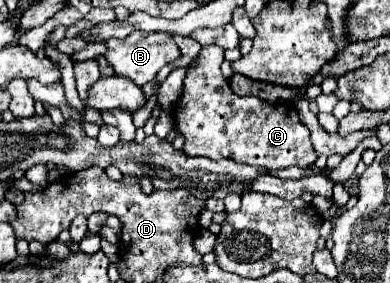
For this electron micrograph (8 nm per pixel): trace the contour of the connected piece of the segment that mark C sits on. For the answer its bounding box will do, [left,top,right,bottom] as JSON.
[173,45,317,169]

